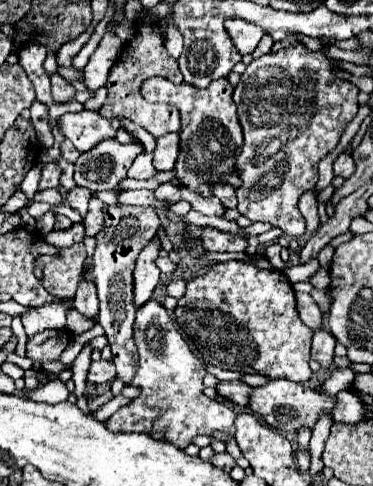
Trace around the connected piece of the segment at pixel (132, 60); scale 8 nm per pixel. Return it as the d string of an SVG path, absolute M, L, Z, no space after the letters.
M138 18L134 22L134 38L124 46L118 62L112 66L106 88L108 88L108 98L104 102L104 106L100 108L100 114L104 118L128 118L134 124L142 126L144 130L148 130L154 138L160 138L162 134L168 132L178 132L180 130L180 112L176 106L170 104L150 104L142 98L140 88L142 82L152 78L152 76L162 76L174 84L182 84L182 74L178 68L178 60L174 60L166 48L164 48L164 36L160 32L160 26L152 20L142 20Z

